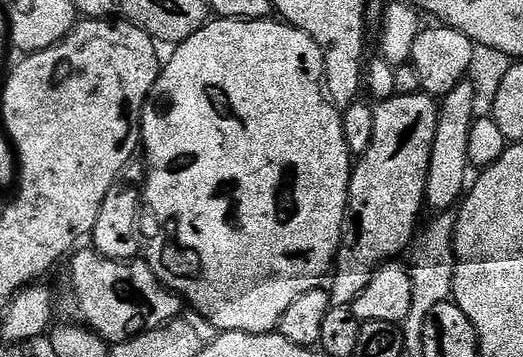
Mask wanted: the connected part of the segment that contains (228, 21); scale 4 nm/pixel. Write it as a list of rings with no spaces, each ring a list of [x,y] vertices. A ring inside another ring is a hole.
[[[216,18],[205,22],[204,27],[194,36],[190,36],[186,41],[179,43],[172,55],[167,55],[166,61],[161,65],[160,74],[156,78],[156,83],[151,92],[148,93],[148,99],[144,105],[144,113],[140,115],[140,133],[142,135],[142,150],[148,153],[148,162],[146,161],[146,181],[142,186],[142,222],[146,227],[146,237],[143,239],[142,254],[146,259],[148,266],[155,272],[164,285],[175,290],[185,303],[188,302],[204,318],[209,318],[217,327],[217,331],[242,330],[251,334],[271,334],[277,329],[286,316],[286,308],[294,304],[298,296],[305,294],[317,285],[316,282],[324,273],[327,275],[333,269],[336,254],[340,251],[340,243],[344,240],[344,231],[346,229],[346,219],[348,218],[348,185],[352,179],[352,168],[354,165],[354,156],[348,151],[346,136],[342,128],[342,114],[339,109],[330,101],[326,87],[324,85],[324,57],[318,48],[318,44],[306,32],[302,32],[297,26],[289,26],[283,20],[269,20],[259,18],[250,20],[249,18]]]

